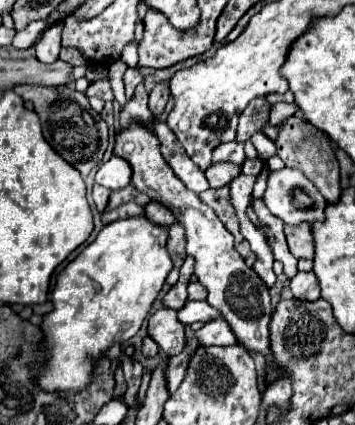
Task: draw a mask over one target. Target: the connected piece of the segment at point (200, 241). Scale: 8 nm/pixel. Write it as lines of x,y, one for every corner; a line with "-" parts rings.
129,123
127,127
117,131
115,137
115,149
113,153
117,157
123,157
131,169
133,177
131,183
137,191
149,195
151,199
159,201
167,209
173,211
177,221
187,231
187,255
195,257
195,275
199,283
203,283
209,291
209,305
219,309
225,317
225,321
231,325
237,339
247,347
261,355
265,355
267,361
271,361
269,353
269,321
271,321
271,303
269,303
269,289
265,289
265,283
257,277
253,269
249,269
243,261
243,257
233,249
233,235
223,227
219,217
211,207
207,207
199,195
189,191
181,179
173,173
173,169
167,165
159,151
157,137
137,125

